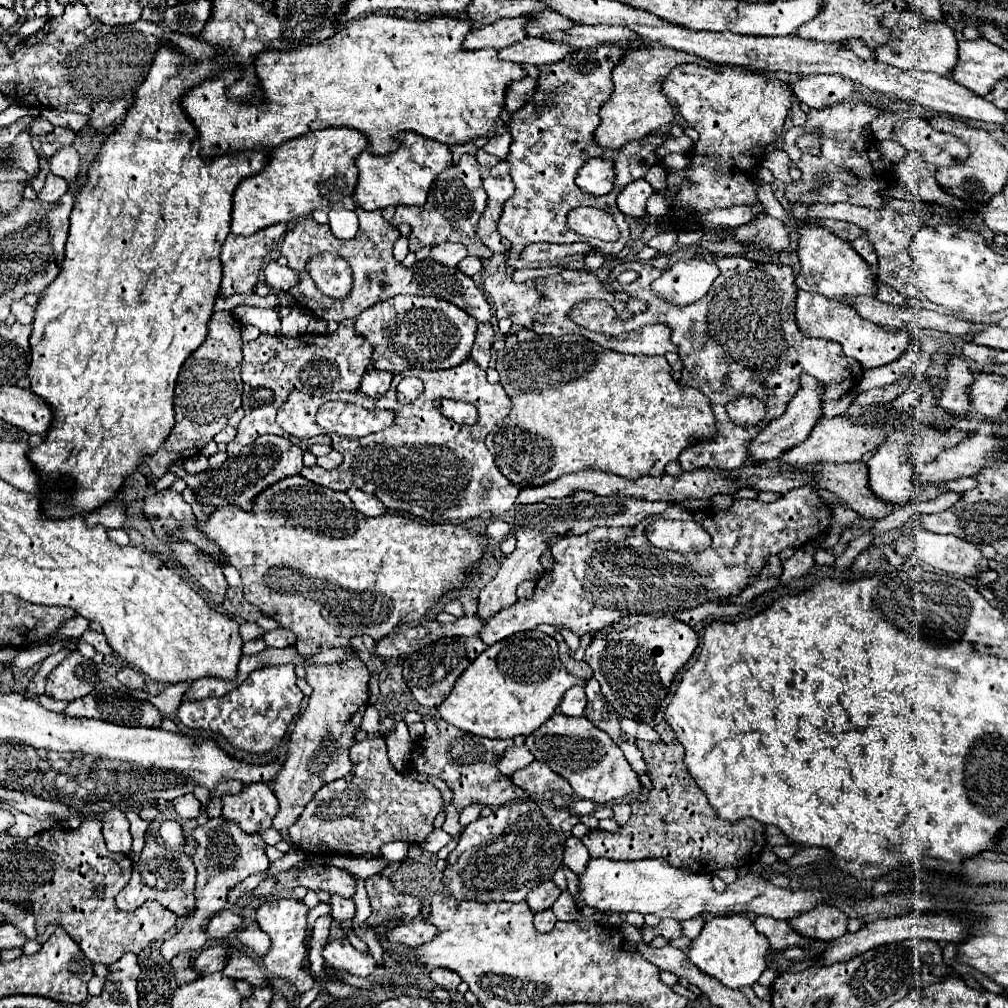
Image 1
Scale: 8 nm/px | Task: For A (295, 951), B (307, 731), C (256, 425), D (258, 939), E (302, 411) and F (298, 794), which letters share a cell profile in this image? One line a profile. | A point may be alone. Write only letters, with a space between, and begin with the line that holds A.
A
B F
C
D
E

